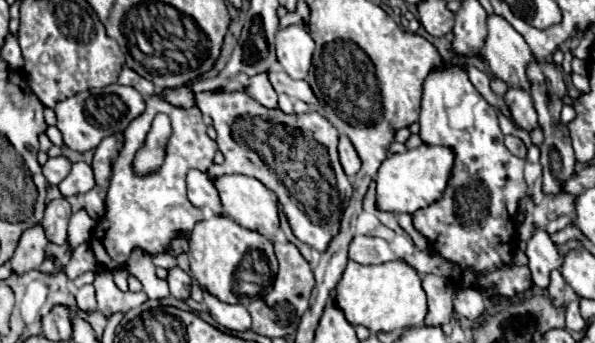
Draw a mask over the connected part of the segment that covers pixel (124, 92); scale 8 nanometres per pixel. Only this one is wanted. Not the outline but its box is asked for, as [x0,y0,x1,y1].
[56,85,144,151]

